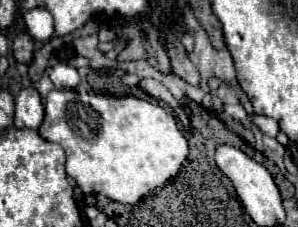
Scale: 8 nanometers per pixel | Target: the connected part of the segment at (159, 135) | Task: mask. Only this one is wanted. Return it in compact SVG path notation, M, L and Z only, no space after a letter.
M51 90L45 98L45 120L39 128L41 138L55 142L65 150L67 174L77 182L83 194L103 194L121 204L137 204L143 196L173 178L187 158L187 140L177 120L163 106L133 96L113 98L103 94L81 94L77 90Z

